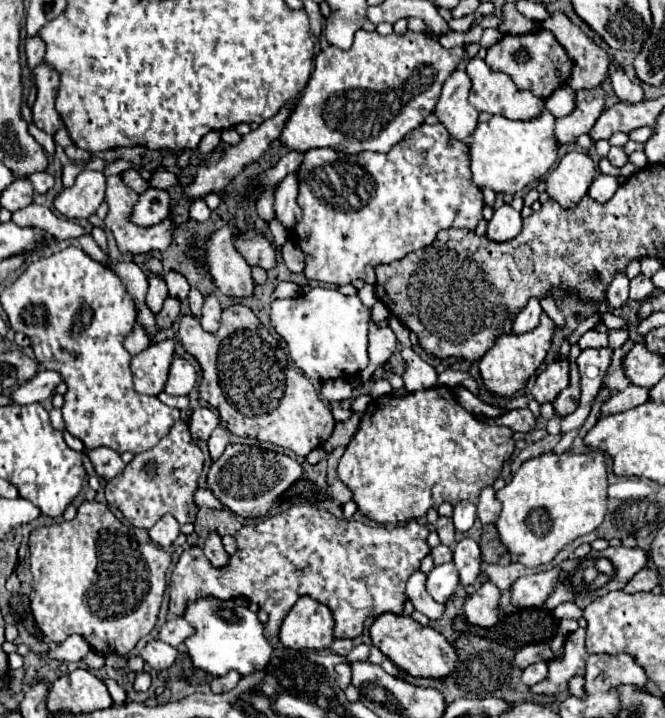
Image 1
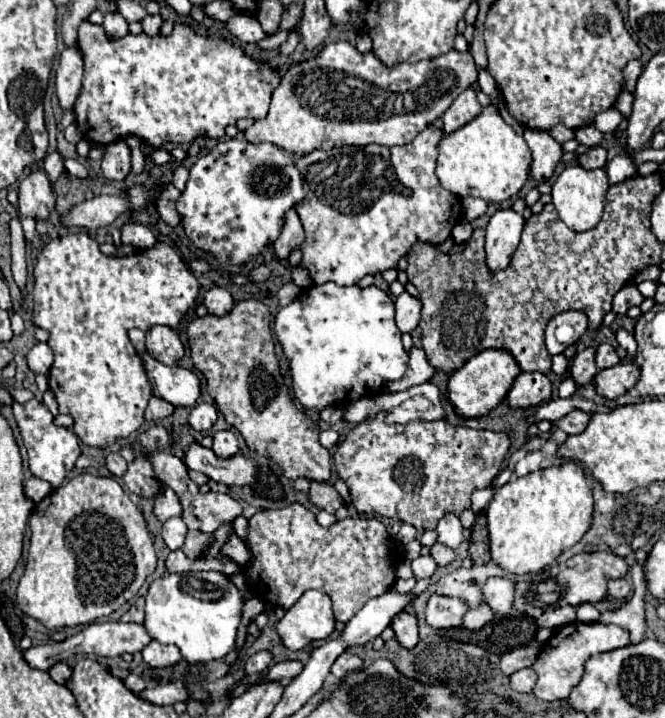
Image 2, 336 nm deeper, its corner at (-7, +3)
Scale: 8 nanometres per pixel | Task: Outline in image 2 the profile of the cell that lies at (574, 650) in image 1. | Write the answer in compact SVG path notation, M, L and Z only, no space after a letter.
M572 622L562 628L558 628L552 638L542 646L542 652L538 654L538 660L532 664L534 672L538 674L538 682L534 686L534 694L542 700L568 700L570 690L582 680L584 662L600 652L610 652L622 646L628 646L628 632L614 626L614 624L602 624L602 622Z

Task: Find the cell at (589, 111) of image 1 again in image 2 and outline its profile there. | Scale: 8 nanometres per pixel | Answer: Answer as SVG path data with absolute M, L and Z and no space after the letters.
M524 130L524 140L532 152L530 164L530 178L536 182L546 182L552 174L556 164L562 158L562 146L542 130Z

